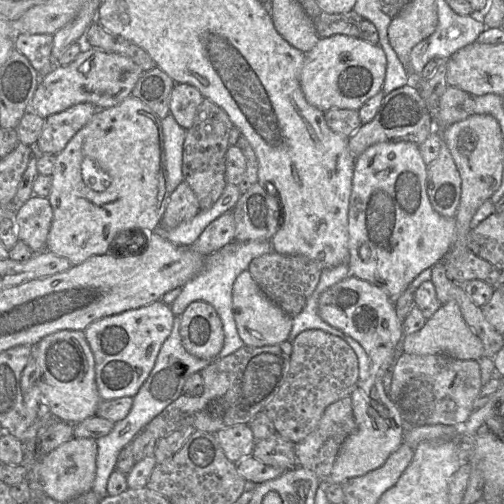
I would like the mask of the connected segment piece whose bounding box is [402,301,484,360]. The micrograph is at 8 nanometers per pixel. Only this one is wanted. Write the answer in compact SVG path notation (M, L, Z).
M450 301L426 320L423 328L403 337L402 352L415 355L444 354L458 360L479 360L484 347L481 339L465 322L457 303Z

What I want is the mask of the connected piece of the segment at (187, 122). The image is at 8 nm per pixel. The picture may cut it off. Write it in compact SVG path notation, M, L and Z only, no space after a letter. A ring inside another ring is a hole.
M186 83L175 84L170 96L170 114L182 128L188 130L203 100L204 96L196 87Z

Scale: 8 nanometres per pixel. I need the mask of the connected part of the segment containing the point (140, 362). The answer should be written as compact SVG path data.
M162 300L107 316L85 329L87 342L95 358L95 378L102 401L134 397L152 371L164 341L170 335L174 314Z

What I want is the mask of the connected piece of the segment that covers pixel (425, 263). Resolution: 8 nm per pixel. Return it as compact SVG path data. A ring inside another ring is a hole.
M409 141L374 144L355 160L348 210L348 270L351 276L383 289L391 299L400 296L422 271L442 261L454 244L456 220L441 216L431 206L426 189L427 168L419 145ZM361 246L369 249L367 259L360 256Z

